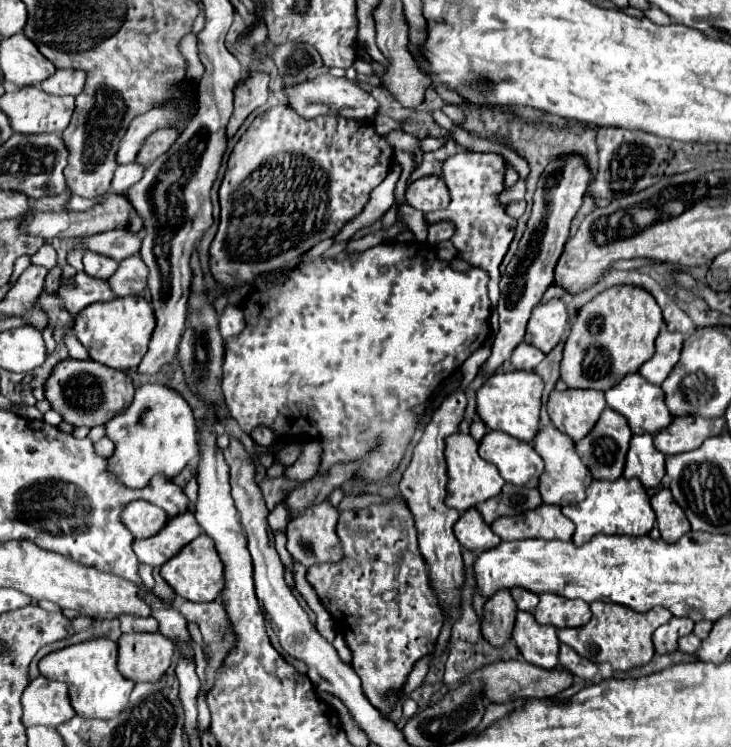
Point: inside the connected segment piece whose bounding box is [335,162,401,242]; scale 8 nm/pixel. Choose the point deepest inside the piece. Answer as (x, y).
(382, 198)

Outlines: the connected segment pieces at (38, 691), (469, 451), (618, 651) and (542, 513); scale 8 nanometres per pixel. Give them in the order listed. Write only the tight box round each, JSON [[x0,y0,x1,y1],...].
[[23,676,75,726],[445,434,505,512],[559,602,673,670],[491,504,573,542]]

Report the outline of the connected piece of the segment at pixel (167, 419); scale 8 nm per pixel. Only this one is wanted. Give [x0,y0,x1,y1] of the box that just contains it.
[105,384,199,488]

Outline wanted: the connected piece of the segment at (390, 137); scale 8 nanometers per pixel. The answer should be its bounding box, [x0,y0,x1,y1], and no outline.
[385,130,424,168]

